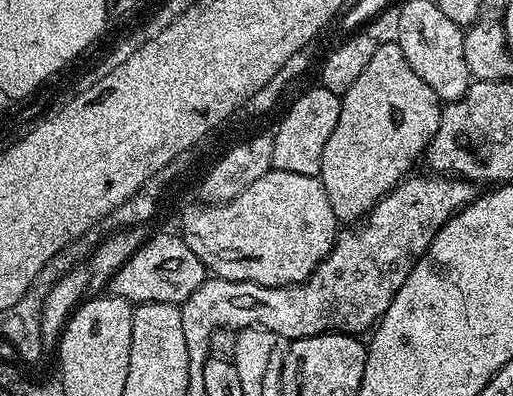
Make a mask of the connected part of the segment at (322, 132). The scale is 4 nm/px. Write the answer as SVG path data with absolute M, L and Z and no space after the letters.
M314 85L310 91L305 91L285 111L277 131L273 136L274 171L287 173L303 173L304 175L320 176L323 165L323 148L331 133L335 133L335 121L339 121L341 96L331 93L327 88Z

